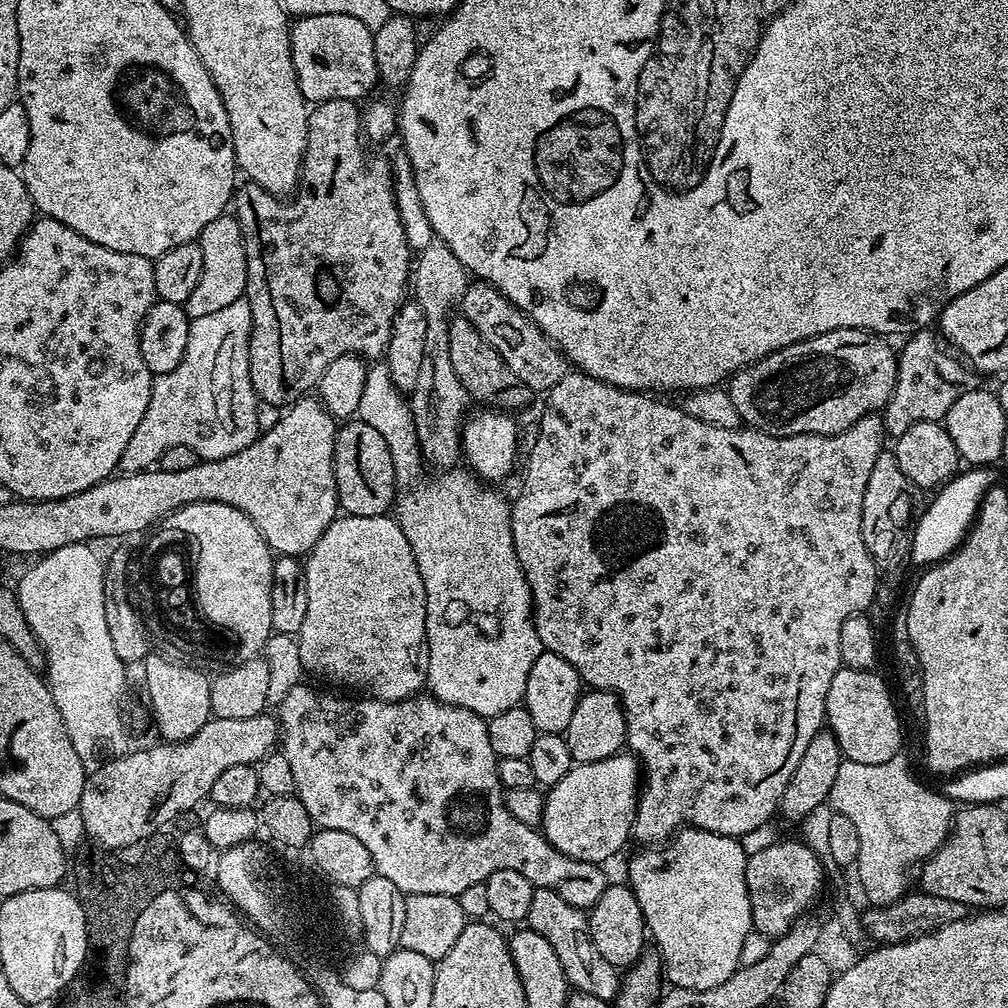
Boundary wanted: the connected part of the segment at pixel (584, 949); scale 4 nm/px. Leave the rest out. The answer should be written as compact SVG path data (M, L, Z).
M533 888L526 924L538 934L542 934L542 938L546 938L550 946L554 946L554 954L558 954L558 962L562 962L562 970L575 991L594 994L594 998L609 1002L615 1001L622 976L613 964L606 962L606 958L598 954L598 949L590 938L588 913L585 909L570 906L570 902L558 898L554 890Z

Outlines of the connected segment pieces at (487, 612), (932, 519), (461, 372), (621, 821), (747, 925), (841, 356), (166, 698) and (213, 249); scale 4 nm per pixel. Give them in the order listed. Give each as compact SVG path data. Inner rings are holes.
M376 362L369 367L356 416L386 438L390 458L394 458L397 490L394 518L400 524L402 534L406 534L410 550L414 550L414 562L418 562L418 574L422 574L422 586L426 586L427 691L443 704L465 708L485 718L517 707L524 699L526 678L530 678L530 669L542 649L532 620L530 586L514 550L509 501L491 492L488 489L491 487L481 477L463 467L437 471L437 476L424 473L426 461L420 454L411 403L405 393L394 386L387 363Z
M978 466L968 468L952 477L938 491L938 495L924 514L917 519L910 538L910 558L923 566L939 563L956 550L975 520L981 499L999 480L995 469Z
M456 314L449 320L448 337L450 366L454 366L454 374L458 374L462 386L475 403L477 400L485 409L503 410L512 414L515 413L515 408L524 408L534 399L532 388L526 386L526 382L522 382L522 378L518 378L518 374L510 370L510 366L506 366L502 354L498 354L498 350L494 350L494 346L490 346L490 342L486 342L486 338L478 334L478 330L474 330L474 326L464 315Z
M617 754L610 758L602 758L602 762L590 762L589 764L576 764L566 774L566 778L562 778L562 782L551 785L547 789L544 798L544 823L542 825L542 831L544 837L546 837L552 845L562 854L566 854L570 858L575 860L581 860L582 862L590 862L591 864L603 865L604 860L608 860L624 843L629 843L632 835L632 823L636 820L636 802L638 799L638 793L642 788L642 769L635 756L631 754Z
M682 828L663 846L648 846L628 864L627 883L642 906L647 935L660 954L663 975L674 988L711 990L741 967L742 941L753 932L750 894L746 890L748 856L735 836Z
M860 328L830 330L826 334L794 342L754 364L739 368L727 381L726 391L741 421L760 432L769 432L772 436L842 434L842 430L850 430L854 422L863 416L879 413L890 402L896 385L898 352L888 344L891 343L885 337L875 332L864 332Z
M150 654L142 662L144 668L144 688L148 691L148 700L152 703L152 716L156 719L156 728L168 742L183 742L198 734L202 726L212 716L210 690L212 681L199 672L199 667L179 664L176 660L167 660L164 656Z
M225 214L210 222L210 226L202 230L198 243L202 250L202 278L198 278L194 294L190 294L184 303L184 313L189 321L202 318L205 314L214 314L218 310L226 310L230 302L241 299L248 291L246 246L235 215Z

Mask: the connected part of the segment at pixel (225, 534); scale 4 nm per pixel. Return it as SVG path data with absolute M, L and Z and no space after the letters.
M194 502L172 513L172 524L192 532L200 540L200 588L197 594L208 608L212 620L236 628L244 636L244 648L257 657L264 651L272 631L270 618L270 586L274 553L262 538L258 526L222 502Z

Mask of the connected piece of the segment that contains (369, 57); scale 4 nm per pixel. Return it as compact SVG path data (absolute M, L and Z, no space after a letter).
M350 14L302 16L291 25L290 31L292 61L305 100L313 105L327 100L360 102L372 87L377 87L373 29L362 26L358 18L350 18Z

